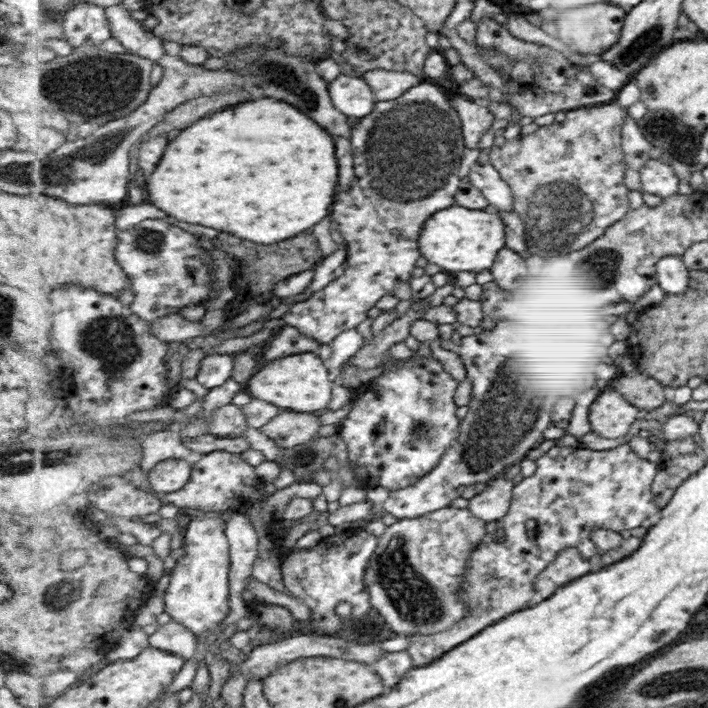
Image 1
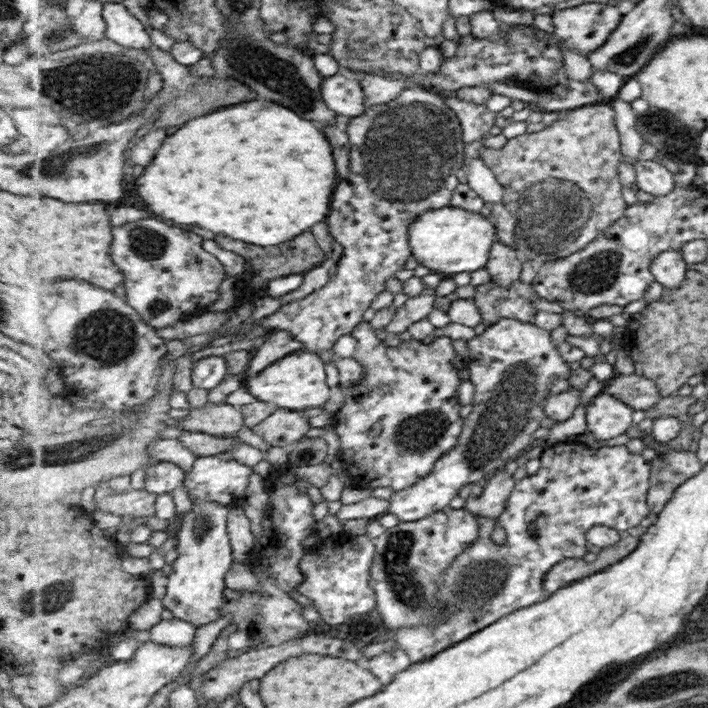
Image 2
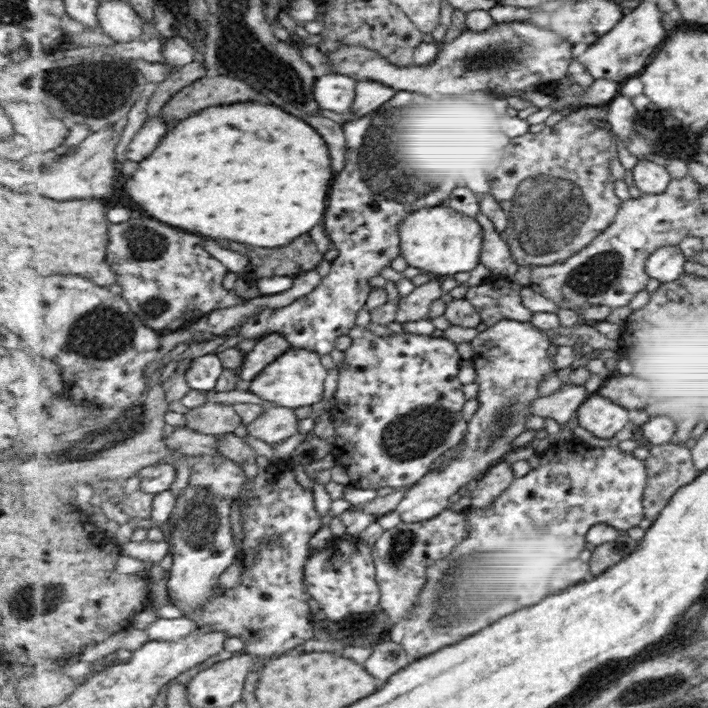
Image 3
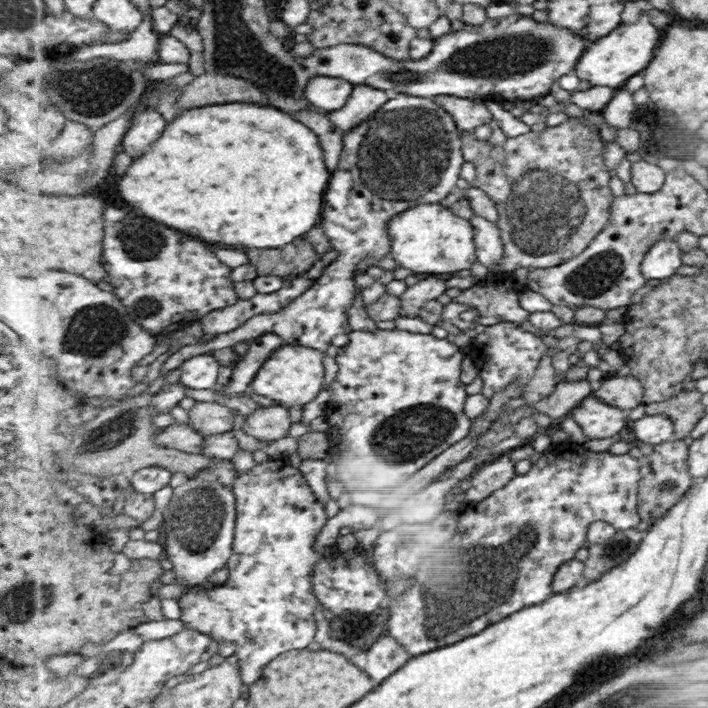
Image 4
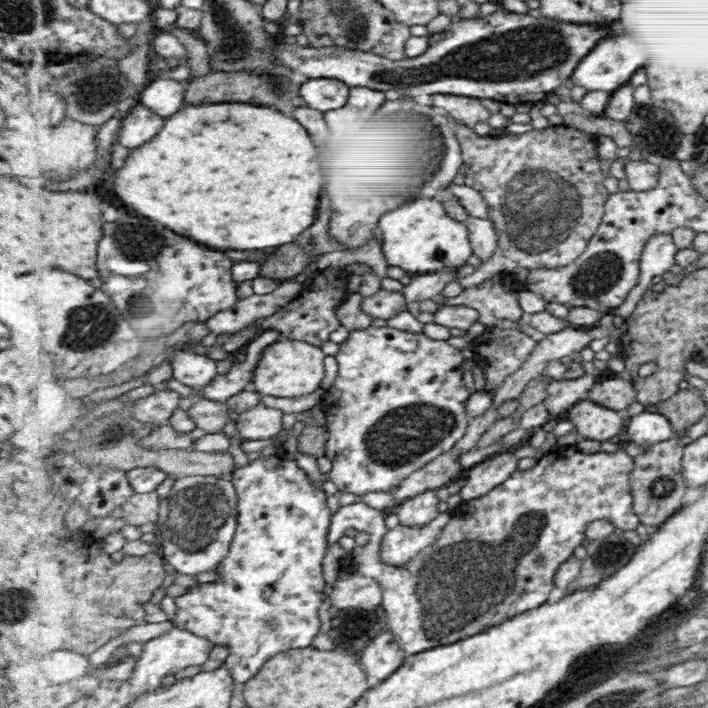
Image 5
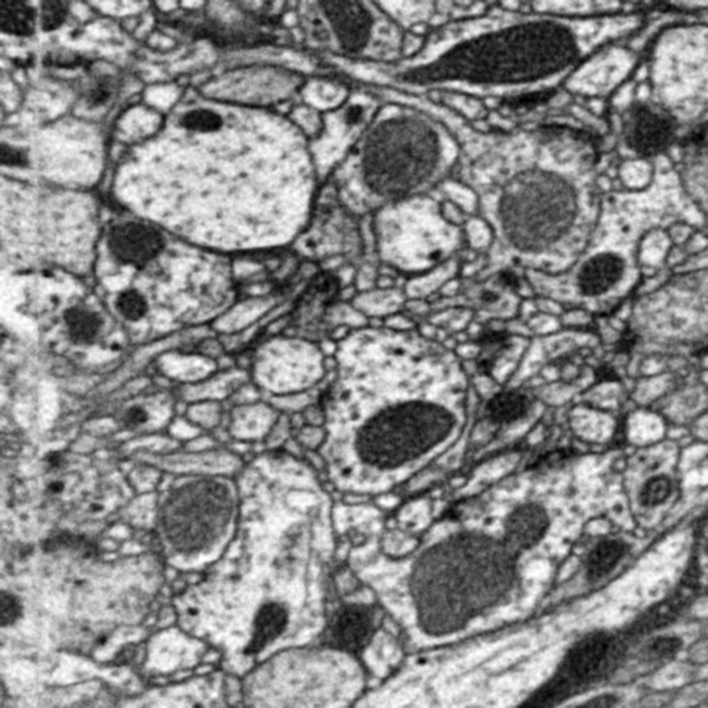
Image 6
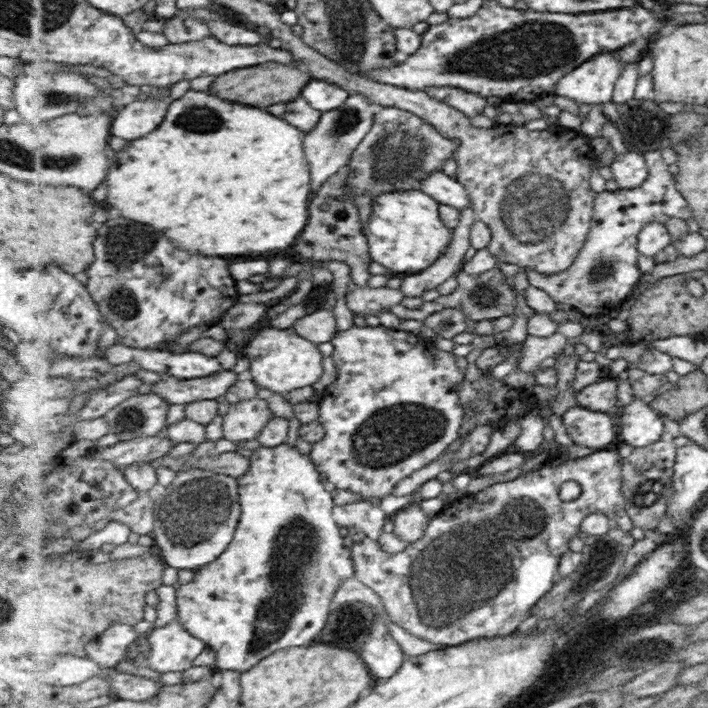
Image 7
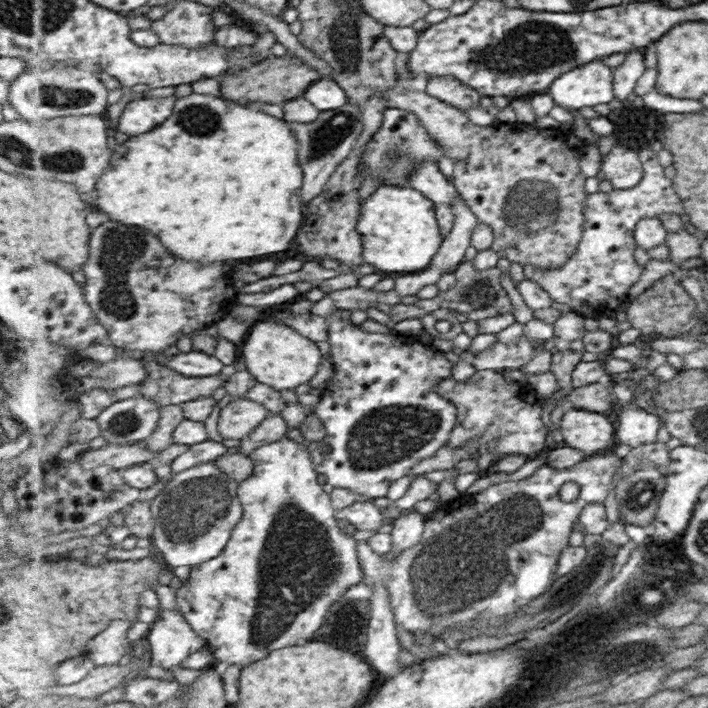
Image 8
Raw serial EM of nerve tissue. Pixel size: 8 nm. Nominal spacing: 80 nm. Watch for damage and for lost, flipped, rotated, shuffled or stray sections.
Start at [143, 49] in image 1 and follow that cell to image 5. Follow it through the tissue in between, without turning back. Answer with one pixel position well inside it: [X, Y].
[123, 6]

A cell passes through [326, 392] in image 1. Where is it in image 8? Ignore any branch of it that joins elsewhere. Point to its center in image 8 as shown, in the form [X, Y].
[278, 355]

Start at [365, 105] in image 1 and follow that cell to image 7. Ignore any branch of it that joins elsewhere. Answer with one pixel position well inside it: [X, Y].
[325, 96]

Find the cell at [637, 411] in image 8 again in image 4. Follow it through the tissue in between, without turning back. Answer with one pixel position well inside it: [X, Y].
[656, 430]

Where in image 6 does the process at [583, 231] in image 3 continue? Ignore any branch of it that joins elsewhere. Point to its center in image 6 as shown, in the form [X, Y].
[539, 189]

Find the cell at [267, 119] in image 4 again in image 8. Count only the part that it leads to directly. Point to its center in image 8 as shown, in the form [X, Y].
[220, 183]

